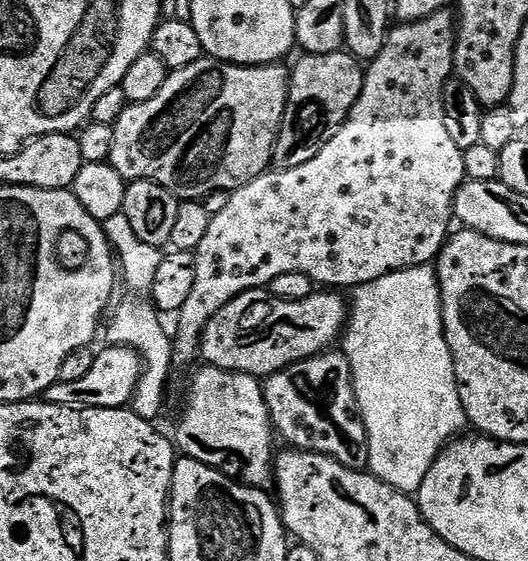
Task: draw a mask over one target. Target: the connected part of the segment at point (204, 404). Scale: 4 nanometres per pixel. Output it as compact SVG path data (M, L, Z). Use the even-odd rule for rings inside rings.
M203 367L193 374L192 381L188 384L188 393L184 396L184 413L181 414L180 425L176 428L177 446L184 451L181 453L187 459L197 460L211 468L219 468L224 475L247 484L249 488L267 489L274 480L274 425L264 397L263 383L245 372Z

